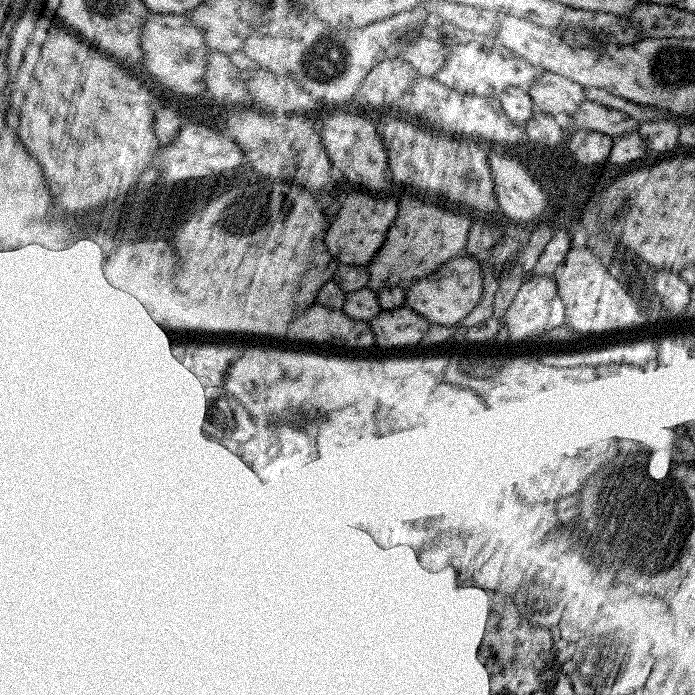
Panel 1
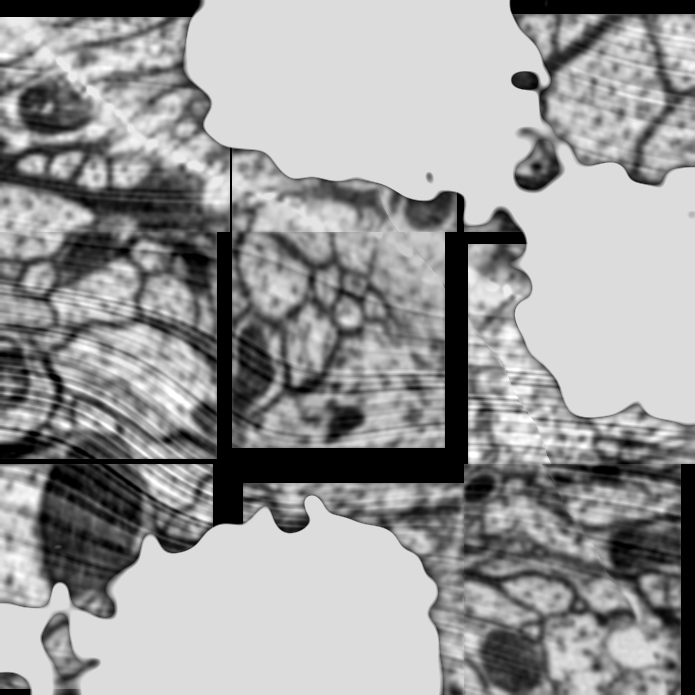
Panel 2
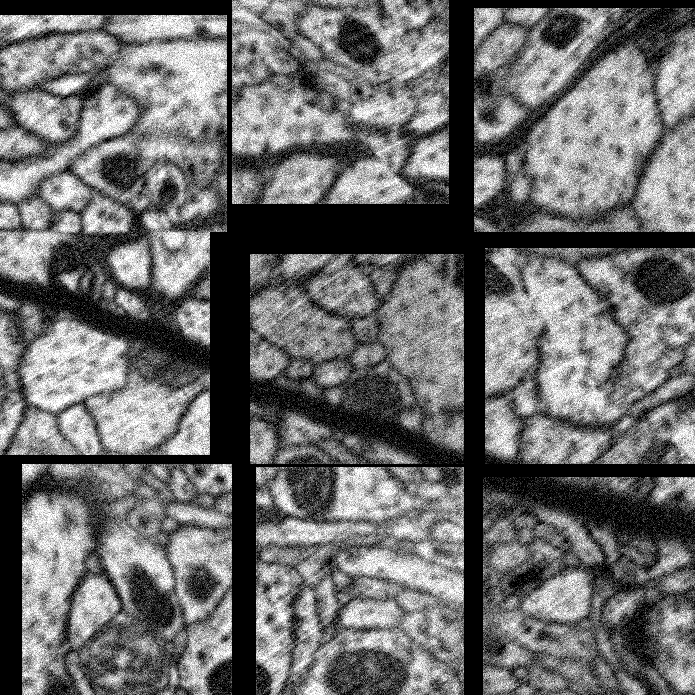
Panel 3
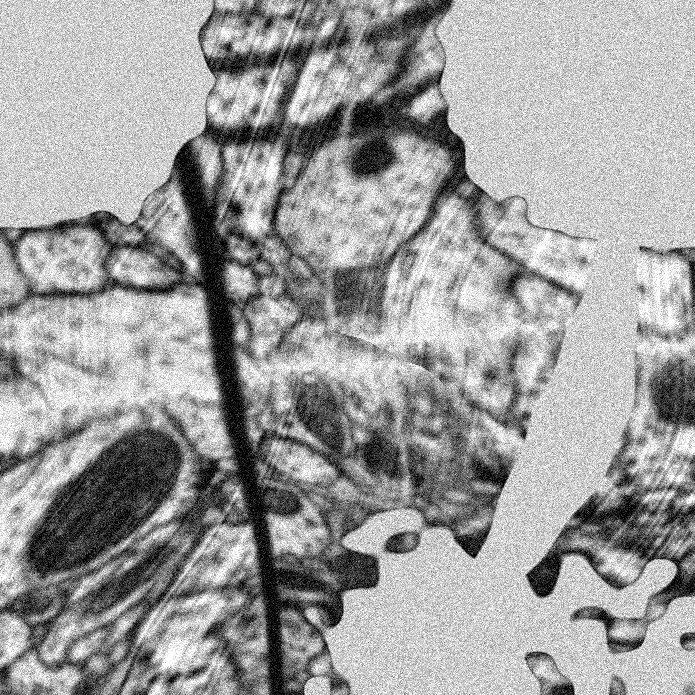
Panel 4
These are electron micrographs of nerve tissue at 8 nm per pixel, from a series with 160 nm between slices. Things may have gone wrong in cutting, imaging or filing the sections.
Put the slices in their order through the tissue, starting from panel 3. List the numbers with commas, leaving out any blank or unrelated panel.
3, 1, 2, 4

